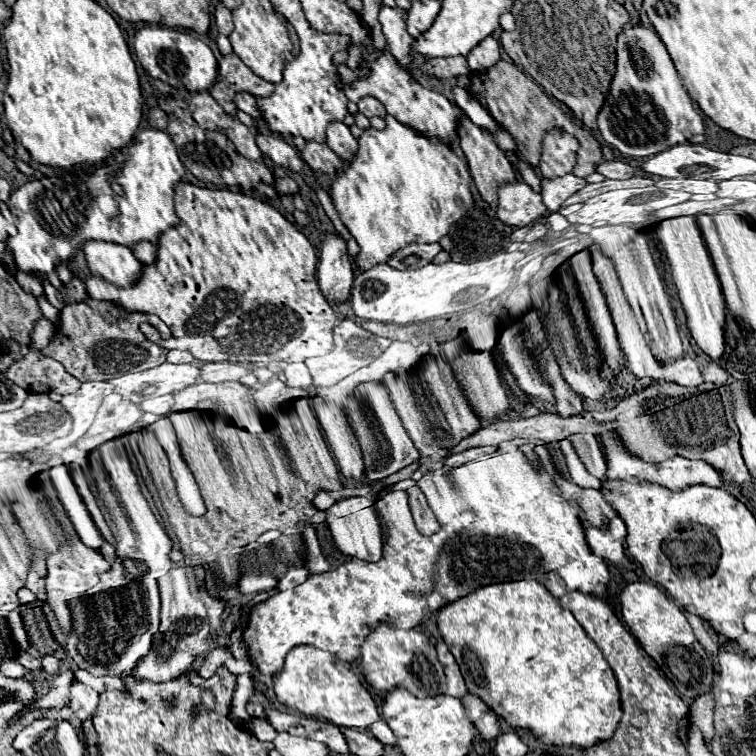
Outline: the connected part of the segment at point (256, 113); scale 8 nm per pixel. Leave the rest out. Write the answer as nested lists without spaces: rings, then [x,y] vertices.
[[[237,93],[235,95],[235,105],[237,105],[237,109],[249,113],[253,119],[259,119],[261,117],[261,111],[255,105],[255,97],[249,95],[249,93]]]

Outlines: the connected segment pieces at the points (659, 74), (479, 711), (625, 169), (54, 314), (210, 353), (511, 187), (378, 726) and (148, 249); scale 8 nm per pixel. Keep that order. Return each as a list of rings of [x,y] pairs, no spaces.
[[[639,17],[617,37],[617,71],[611,81],[605,105],[597,115],[601,137],[617,147],[625,157],[649,157],[673,145],[687,143],[691,135],[705,133],[703,119],[695,111],[681,77],[653,27],[645,27]]]
[[[471,693],[463,695],[463,697],[461,697],[461,703],[465,705],[465,715],[469,717],[471,723],[475,723],[479,717],[483,717],[487,711],[491,711],[477,695],[471,695]]]
[[[601,161],[597,171],[607,179],[629,179],[633,177],[633,167],[623,161]]]
[[[44,296],[38,297],[37,301],[43,316],[52,323],[57,324],[57,321],[59,321],[59,310],[53,307]]]
[[[181,181],[175,189],[175,213],[179,217],[179,223],[165,231],[159,237],[159,247],[157,247],[157,261],[153,265],[145,265],[141,279],[133,285],[133,287],[115,287],[113,283],[89,275],[85,279],[87,285],[87,293],[91,299],[101,299],[101,301],[111,301],[121,305],[123,309],[129,311],[137,311],[137,313],[153,313],[157,317],[161,317],[163,323],[169,325],[169,329],[173,331],[173,337],[167,341],[159,341],[161,347],[165,349],[185,349],[189,351],[197,361],[209,363],[209,361],[241,361],[241,363],[269,363],[269,361],[305,361],[309,357],[317,357],[317,355],[325,355],[329,351],[335,349],[333,345],[333,327],[339,321],[337,311],[329,305],[329,301],[325,299],[325,295],[319,289],[317,283],[317,255],[313,245],[309,243],[309,239],[297,231],[293,227],[293,223],[289,223],[277,209],[273,209],[271,205],[247,197],[243,193],[233,193],[229,189],[207,189],[207,187],[199,187],[187,181]]]
[[[515,181],[501,185],[499,189],[499,207],[497,217],[499,221],[511,227],[525,227],[537,221],[547,207],[541,201],[541,195],[535,193],[527,183]]]
[[[383,719],[375,721],[373,725],[369,725],[369,731],[371,731],[381,743],[385,743],[385,745],[395,745],[395,735],[393,735],[393,731],[389,729],[389,725],[387,725]]]
[[[141,241],[135,247],[131,247],[139,261],[155,261],[155,247],[149,241]]]

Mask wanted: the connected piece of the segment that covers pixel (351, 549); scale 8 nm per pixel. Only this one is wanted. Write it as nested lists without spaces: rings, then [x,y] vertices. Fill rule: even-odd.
[[[349,497],[349,499],[337,501],[325,513],[327,513],[327,525],[331,529],[333,541],[343,555],[357,557],[357,559],[363,559],[363,561],[379,561],[381,559],[383,537],[381,537],[379,517],[377,517],[377,511],[373,507],[373,499],[369,499],[369,497]]]

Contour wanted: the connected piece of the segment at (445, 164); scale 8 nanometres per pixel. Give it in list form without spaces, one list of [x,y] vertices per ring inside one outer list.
[[[393,115],[385,117],[387,127],[383,131],[365,129],[359,137],[359,151],[353,163],[339,175],[331,187],[333,205],[349,229],[349,233],[359,243],[361,251],[357,255],[357,267],[367,271],[373,265],[387,263],[389,257],[403,249],[409,243],[435,243],[445,233],[449,233],[451,225],[459,221],[471,207],[473,195],[469,183],[459,177],[457,163],[451,149],[443,151],[443,145],[435,137],[427,137],[417,133],[409,125],[401,125]]]

